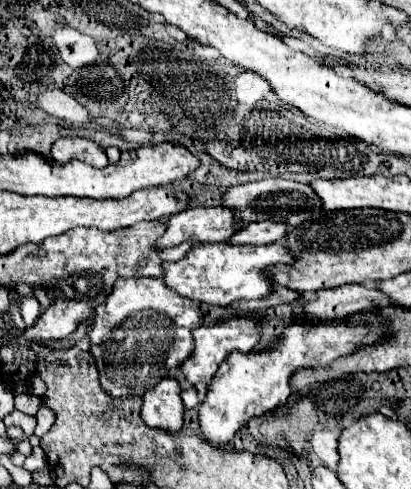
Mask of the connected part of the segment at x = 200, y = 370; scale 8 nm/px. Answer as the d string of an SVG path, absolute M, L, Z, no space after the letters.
M234 316L234 318L226 318L222 322L216 322L212 326L204 326L200 324L194 330L194 350L192 354L186 358L186 362L182 364L182 372L186 376L186 380L190 384L198 384L204 382L208 384L216 370L218 364L232 352L232 350L242 350L242 352L252 352L254 346L260 342L260 332L262 332L262 322L256 318L248 318L248 316Z

